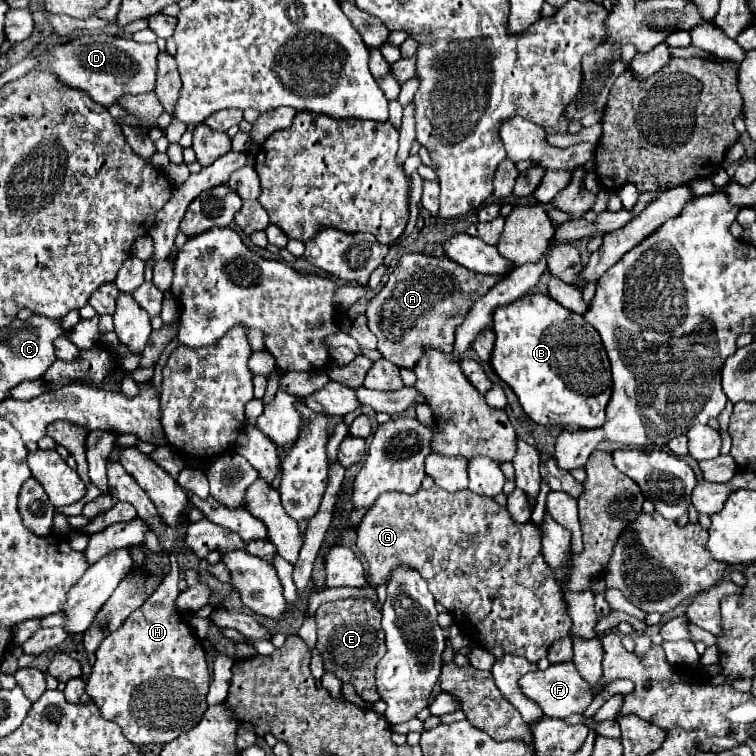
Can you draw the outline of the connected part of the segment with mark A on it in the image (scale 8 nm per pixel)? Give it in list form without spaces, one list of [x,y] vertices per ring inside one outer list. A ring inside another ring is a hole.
[[[420,253],[402,255],[390,273],[386,287],[372,297],[366,307],[368,327],[378,337],[378,351],[384,359],[404,369],[416,365],[424,347],[452,353],[454,331],[464,321],[470,303],[486,295],[498,281],[498,275],[468,271],[446,257],[426,257]],[[454,311],[458,311],[456,317],[452,317]]]

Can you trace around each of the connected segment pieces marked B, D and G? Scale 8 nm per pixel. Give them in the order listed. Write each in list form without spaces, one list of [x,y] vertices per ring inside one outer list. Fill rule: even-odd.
[[[526,293],[494,309],[496,335],[490,365],[516,393],[526,415],[540,425],[574,425],[596,429],[604,425],[604,409],[612,393],[610,361],[602,339],[582,315],[562,307],[550,295]]]
[[[80,35],[64,45],[56,45],[44,51],[42,61],[38,65],[56,73],[62,83],[86,91],[96,103],[110,107],[116,105],[122,95],[140,95],[154,91],[158,47],[156,43],[142,45],[134,39],[116,35]]]
[[[434,485],[428,491],[420,489],[416,495],[380,495],[356,531],[356,545],[368,561],[370,583],[374,587],[386,583],[390,571],[400,563],[418,569],[428,581],[434,599],[452,611],[458,629],[470,643],[484,647],[494,657],[512,653],[536,663],[546,657],[552,641],[570,635],[570,617],[566,613],[562,587],[542,557],[542,531],[538,529],[534,523],[514,523],[510,513],[490,497],[474,495],[468,489],[448,493]]]

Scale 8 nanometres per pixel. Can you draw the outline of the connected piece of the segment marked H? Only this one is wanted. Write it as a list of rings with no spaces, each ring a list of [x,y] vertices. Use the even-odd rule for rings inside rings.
[[[188,499],[184,519],[176,528],[175,548],[170,553],[170,575],[142,607],[128,615],[126,623],[118,631],[102,641],[96,651],[96,663],[86,681],[88,697],[106,719],[122,727],[126,739],[134,745],[166,745],[180,733],[192,729],[208,707],[206,693],[210,685],[210,671],[206,651],[174,607],[180,593],[177,555],[189,525],[187,515],[193,508]]]

